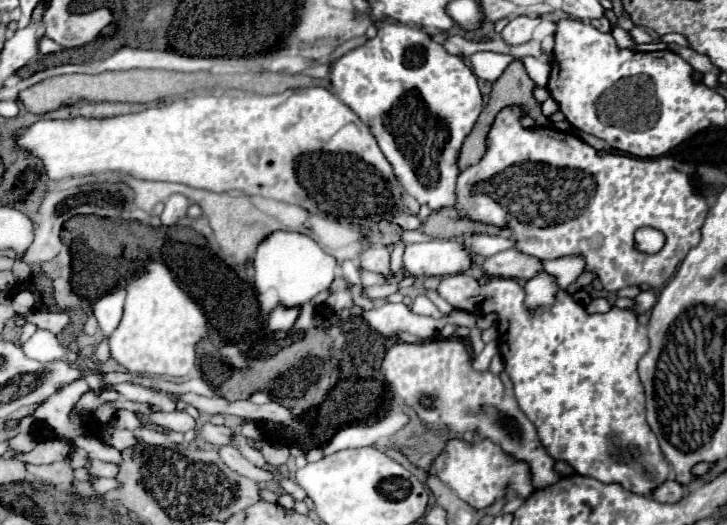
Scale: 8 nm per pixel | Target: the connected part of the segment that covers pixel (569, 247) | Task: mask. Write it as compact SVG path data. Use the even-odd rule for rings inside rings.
M508 106L508 108L500 110L500 114L492 122L492 128L490 128L490 132L486 136L486 154L482 156L482 160L478 164L474 164L472 168L466 168L458 176L458 186L456 186L456 196L458 196L456 208L458 208L458 212L462 216L470 218L470 220L478 220L478 222L488 222L488 224L494 224L494 226L510 228L512 238L518 242L516 248L526 252L526 254L532 254L532 256L536 256L540 260L560 258L560 256L566 256L566 254L584 254L586 268L594 270L600 276L600 282L602 282L604 290L620 290L620 288L626 288L626 286L640 286L640 284L648 284L652 288L660 288L662 284L666 284L674 276L674 272L680 266L680 262L684 260L684 256L700 242L700 230L702 230L702 224L704 224L706 214L708 214L706 200L702 196L692 194L692 186L688 182L688 176L678 172L678 170L674 170L674 160L670 156L642 160L642 158L624 156L624 154L600 154L592 146L582 142L576 134L558 132L556 128L524 128L522 122L520 122L524 116L526 116L526 112L520 106ZM640 226L654 226L654 228L660 228L666 234L666 246L656 256L644 256L644 254L634 250L632 236L634 236L634 230L640 228Z

